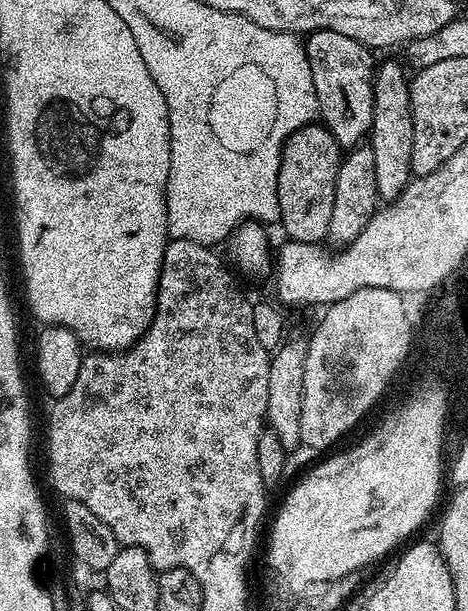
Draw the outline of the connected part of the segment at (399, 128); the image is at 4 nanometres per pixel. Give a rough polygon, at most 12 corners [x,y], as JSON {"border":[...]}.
{"border":[[377,63],[368,145],[376,192],[410,182],[412,100],[407,67]]}

